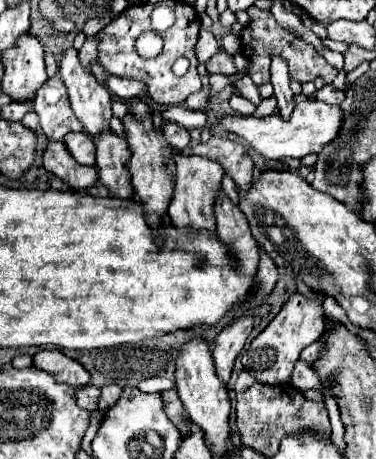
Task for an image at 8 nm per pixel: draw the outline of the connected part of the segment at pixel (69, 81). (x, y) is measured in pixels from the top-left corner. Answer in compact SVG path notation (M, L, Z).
M68 48L60 64L62 80L68 88L70 104L76 118L82 122L84 130L98 138L102 132L110 130L112 120L112 98L110 92L80 64L78 52Z

